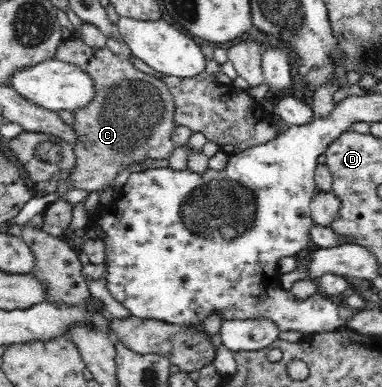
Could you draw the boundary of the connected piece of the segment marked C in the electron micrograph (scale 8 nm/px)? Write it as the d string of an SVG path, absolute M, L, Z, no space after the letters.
M69 38L57 46L55 59L65 63L77 65L85 71L95 83L95 98L79 110L73 110L73 131L77 132L77 144L74 145L76 162L75 168L65 186L72 189L85 190L87 193L101 191L107 188L117 174L126 169L128 165L143 162L143 160L169 159L175 144L172 141L172 130L175 128L174 97L168 86L153 75L135 69L129 61L131 55L124 51L119 54L112 53L107 47L91 48L81 39Z

